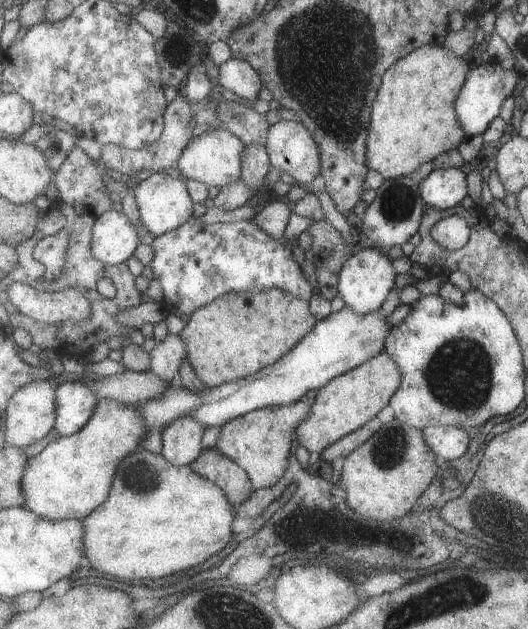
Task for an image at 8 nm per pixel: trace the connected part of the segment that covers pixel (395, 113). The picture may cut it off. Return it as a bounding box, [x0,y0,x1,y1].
[365,45,470,179]

